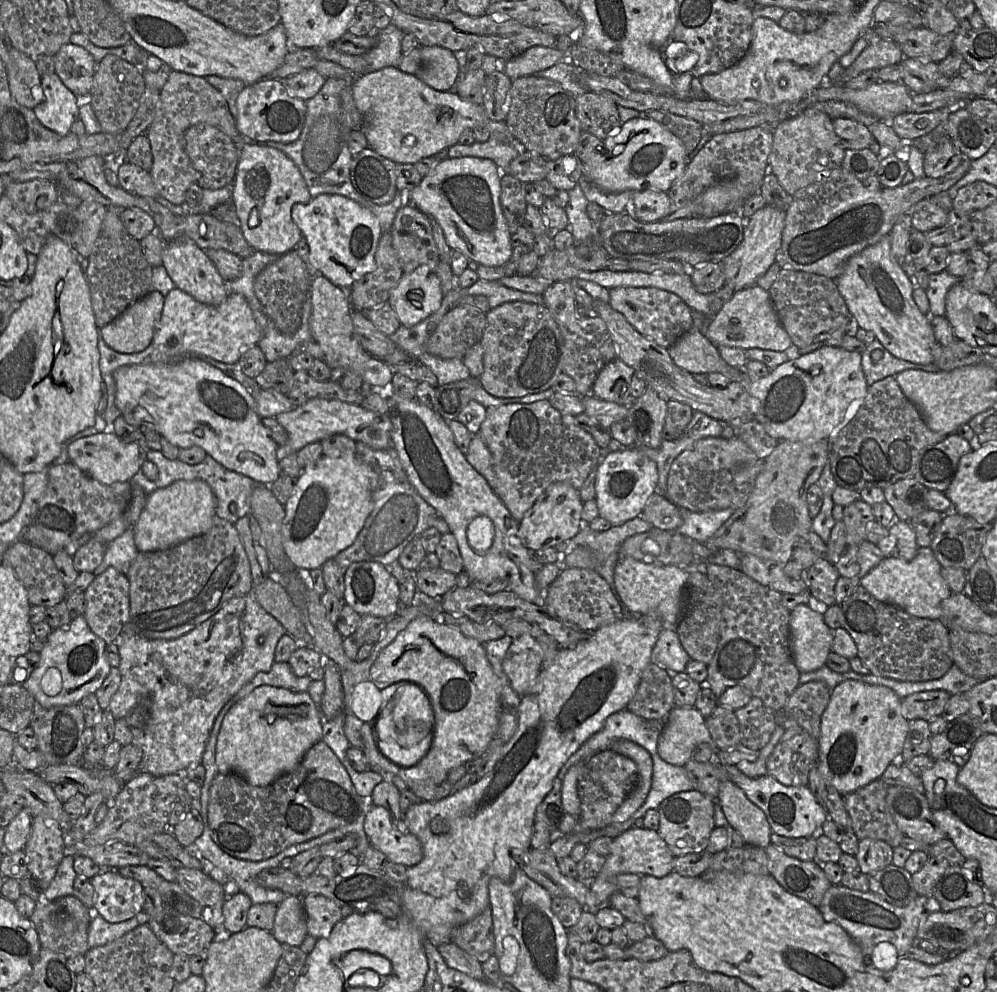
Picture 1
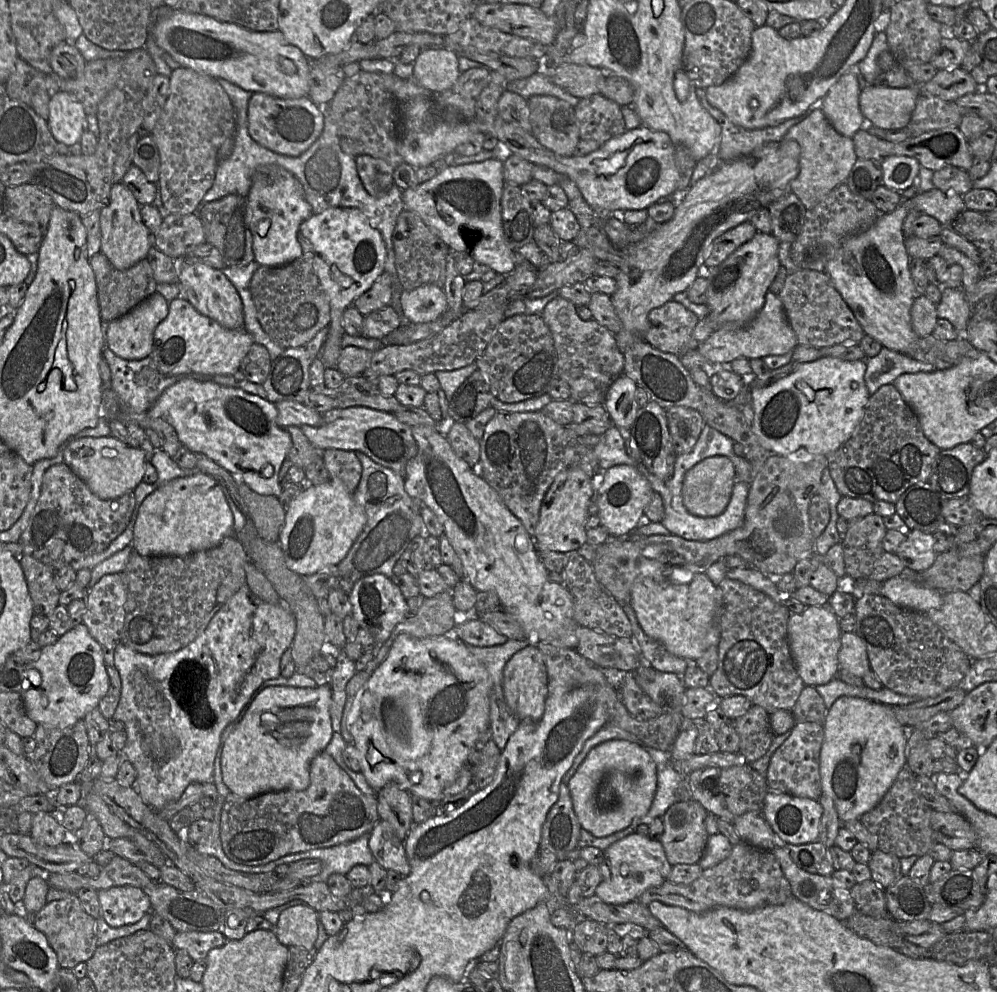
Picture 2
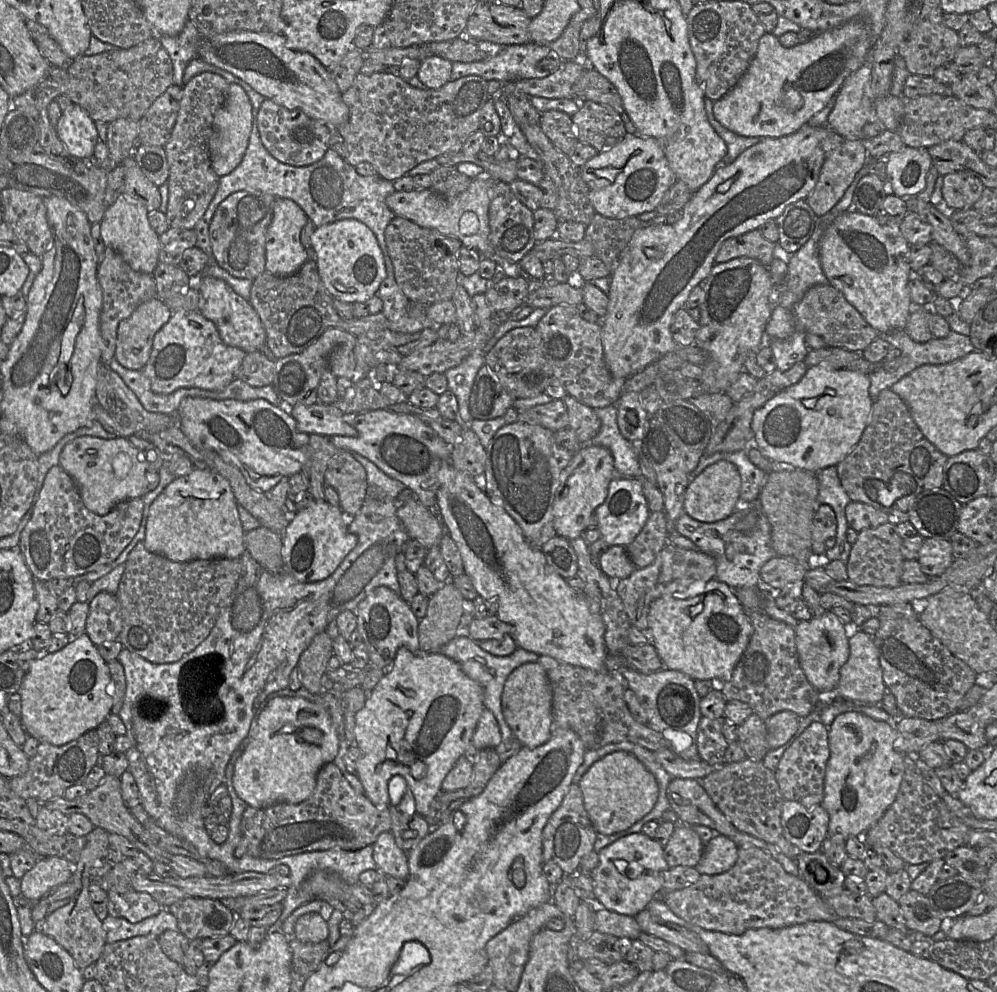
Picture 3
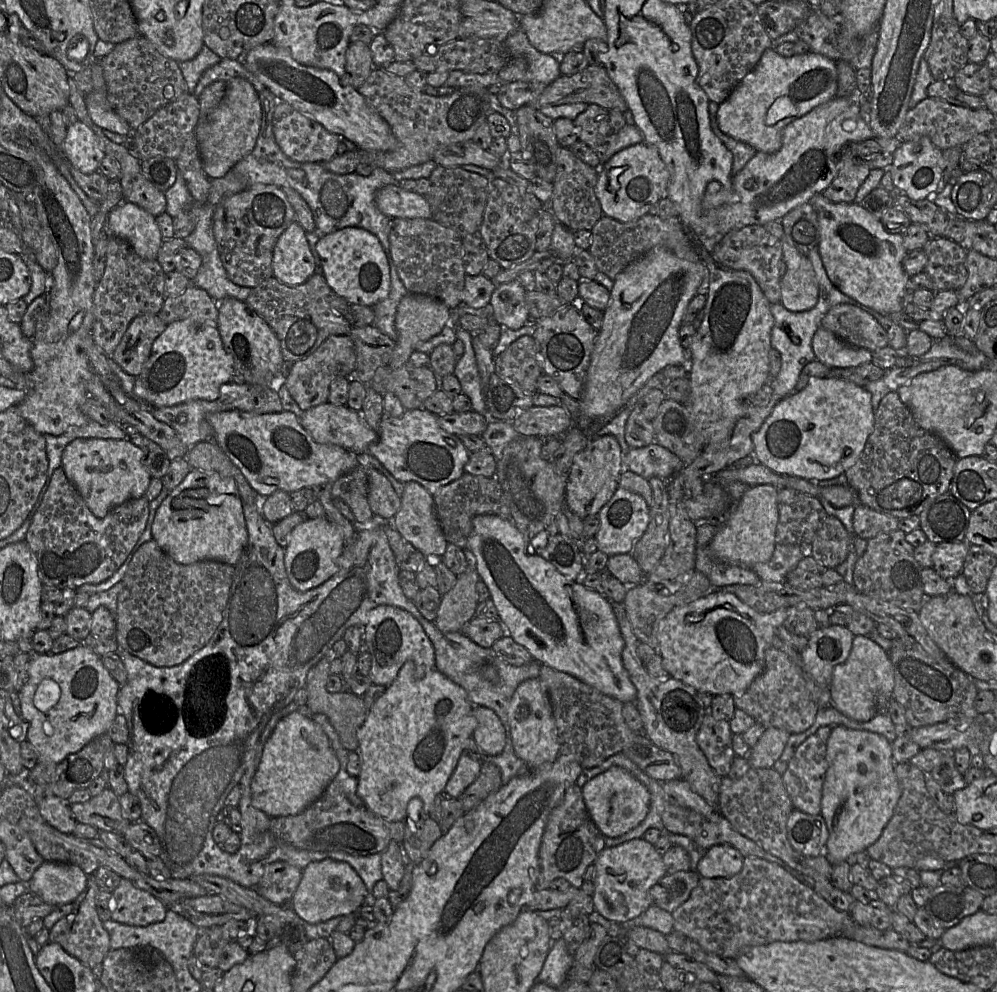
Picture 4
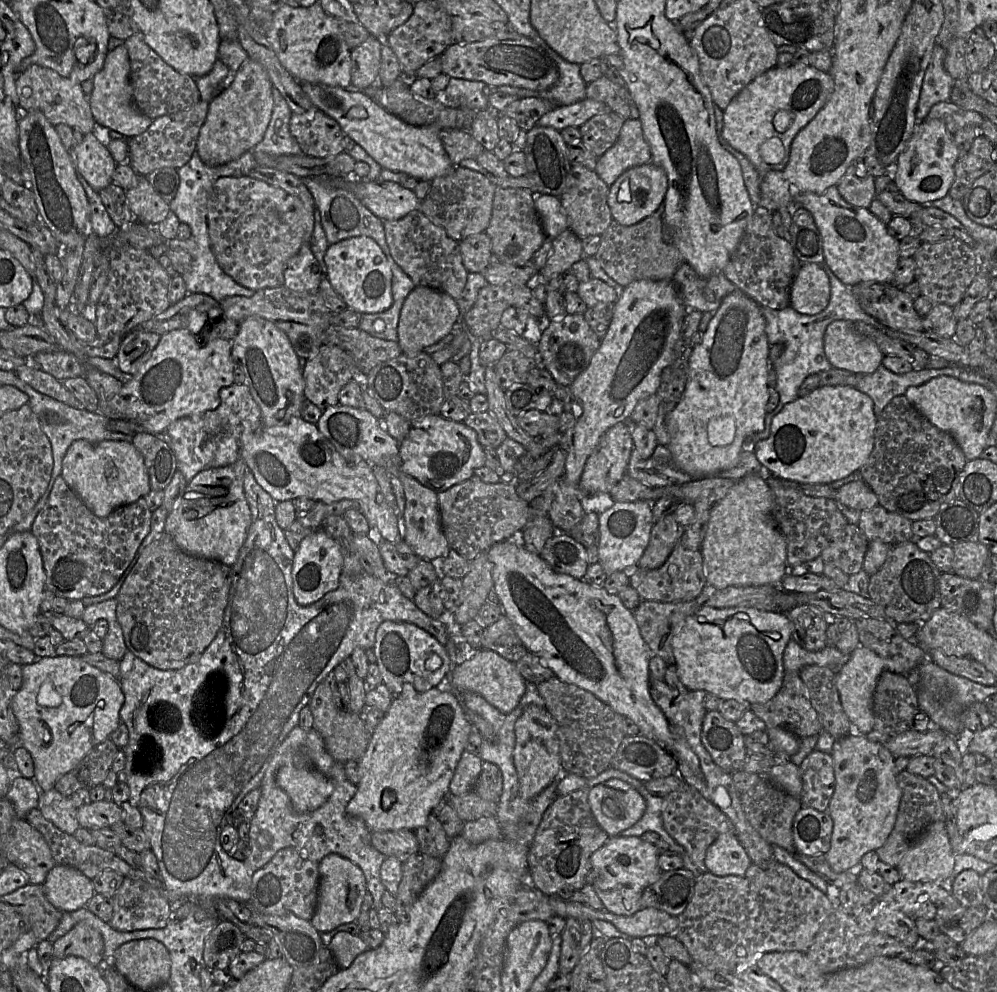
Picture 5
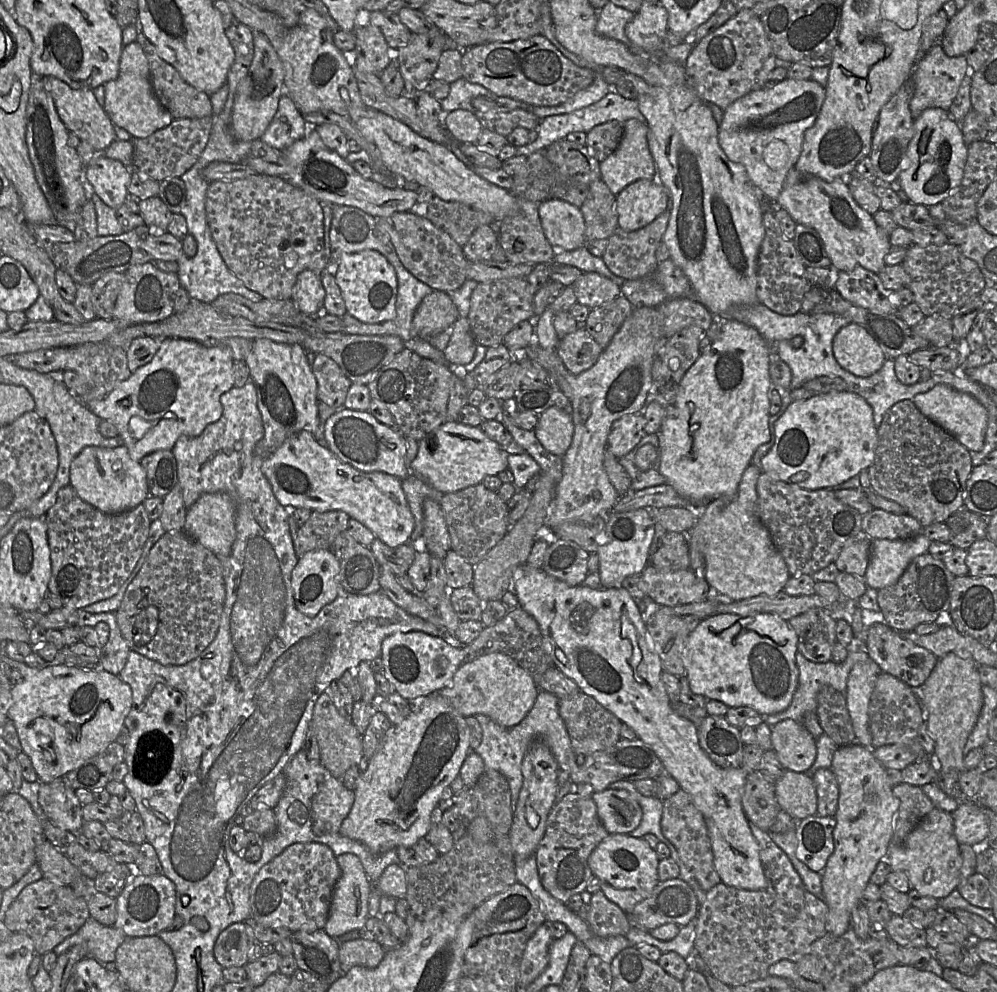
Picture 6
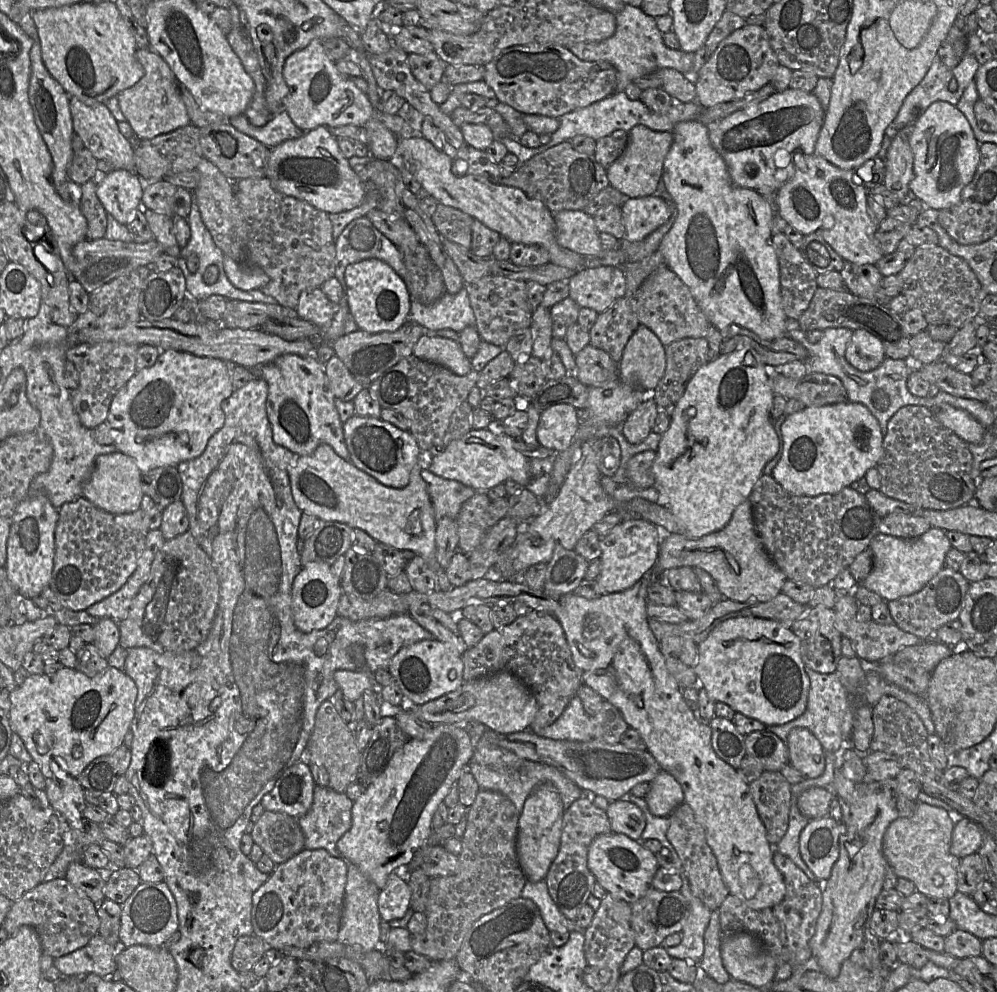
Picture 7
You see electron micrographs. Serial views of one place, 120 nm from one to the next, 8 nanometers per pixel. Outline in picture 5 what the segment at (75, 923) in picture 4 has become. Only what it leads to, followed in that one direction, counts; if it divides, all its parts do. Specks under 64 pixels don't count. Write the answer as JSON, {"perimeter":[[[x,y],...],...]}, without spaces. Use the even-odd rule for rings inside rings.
{"perimeter":[[[79,922],[53,943],[54,959],[81,957],[97,967],[104,958],[104,941],[99,930]]]}

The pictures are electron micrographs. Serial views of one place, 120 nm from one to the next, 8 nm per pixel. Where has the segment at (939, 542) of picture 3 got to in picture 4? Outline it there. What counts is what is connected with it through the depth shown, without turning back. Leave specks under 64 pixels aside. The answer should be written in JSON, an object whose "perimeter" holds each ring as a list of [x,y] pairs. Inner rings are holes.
{"perimeter":[[[966,541],[936,544],[932,568],[947,580],[956,578],[963,571],[969,545],[971,544]]]}

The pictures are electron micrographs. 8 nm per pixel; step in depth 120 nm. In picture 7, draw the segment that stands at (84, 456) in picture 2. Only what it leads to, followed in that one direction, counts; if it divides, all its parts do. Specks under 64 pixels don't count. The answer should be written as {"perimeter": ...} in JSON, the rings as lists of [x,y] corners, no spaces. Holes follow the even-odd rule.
{"perimeter":[[[122,452],[99,455],[89,480],[84,484],[82,497],[97,508],[113,514],[123,514],[140,508],[144,496],[142,472],[134,460]]]}

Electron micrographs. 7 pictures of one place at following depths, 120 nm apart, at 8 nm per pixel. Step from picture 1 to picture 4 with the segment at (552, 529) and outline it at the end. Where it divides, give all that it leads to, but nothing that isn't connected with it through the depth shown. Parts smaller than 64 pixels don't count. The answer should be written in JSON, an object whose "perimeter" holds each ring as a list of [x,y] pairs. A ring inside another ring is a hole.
{"perimeter":[[[612,435],[589,438],[587,446],[573,459],[566,481],[565,503],[583,520],[598,514],[619,487],[622,472],[621,448],[617,439]]]}

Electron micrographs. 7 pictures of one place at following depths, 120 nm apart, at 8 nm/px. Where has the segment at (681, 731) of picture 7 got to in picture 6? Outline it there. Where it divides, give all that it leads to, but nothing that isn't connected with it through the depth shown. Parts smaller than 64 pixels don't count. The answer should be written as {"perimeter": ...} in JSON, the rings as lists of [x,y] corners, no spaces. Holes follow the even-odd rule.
{"perimeter":[[[524,565],[515,571],[511,591],[517,597],[519,603],[518,607],[530,614],[538,623],[539,630],[542,636],[543,649],[550,656],[553,666],[561,671],[568,678],[572,679],[579,687],[580,692],[592,696],[600,705],[602,705],[613,715],[615,715],[622,723],[625,723],[629,727],[631,727],[638,735],[638,738],[640,738],[646,745],[648,745],[658,756],[664,766],[666,775],[674,778],[680,785],[681,789],[685,790],[691,796],[695,806],[704,816],[709,832],[709,837],[711,840],[714,866],[721,878],[721,881],[728,886],[739,889],[750,891],[766,890],[767,881],[760,860],[759,845],[751,831],[750,822],[743,810],[742,804],[744,786],[749,773],[742,767],[726,769],[716,765],[700,746],[698,737],[698,726],[693,722],[689,721],[688,719],[680,716],[674,710],[667,694],[665,685],[661,679],[664,668],[662,666],[661,659],[657,651],[655,650],[654,645],[647,632],[645,617],[639,611],[634,598],[629,594],[629,592],[624,588],[595,590],[589,587],[585,587],[583,585],[570,586],[567,583],[548,575],[542,569],[530,568],[527,565]]]}

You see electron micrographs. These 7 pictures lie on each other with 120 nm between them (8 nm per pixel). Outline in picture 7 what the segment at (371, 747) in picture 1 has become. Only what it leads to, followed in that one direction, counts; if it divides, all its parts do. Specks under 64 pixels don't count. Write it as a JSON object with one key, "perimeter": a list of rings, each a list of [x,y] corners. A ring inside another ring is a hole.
{"perimeter":[[[458,724],[433,725],[424,738],[408,739],[394,754],[386,771],[353,802],[351,827],[337,842],[342,857],[348,863],[356,865],[379,890],[385,887],[392,873],[402,874],[400,870],[407,868],[415,853],[427,843],[433,831],[432,817],[466,770],[473,751],[468,733]]]}

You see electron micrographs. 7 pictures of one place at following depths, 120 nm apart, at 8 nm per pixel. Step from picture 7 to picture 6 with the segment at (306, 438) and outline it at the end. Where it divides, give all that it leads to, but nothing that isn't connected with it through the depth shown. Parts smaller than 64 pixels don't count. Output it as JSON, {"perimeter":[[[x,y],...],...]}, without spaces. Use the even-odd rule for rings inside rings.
{"perimeter":[[[265,338],[255,339],[244,362],[257,389],[257,406],[264,427],[264,436],[255,446],[255,455],[269,456],[286,439],[301,431],[311,432],[319,443],[326,446],[323,424],[318,416],[317,381],[303,347]]]}

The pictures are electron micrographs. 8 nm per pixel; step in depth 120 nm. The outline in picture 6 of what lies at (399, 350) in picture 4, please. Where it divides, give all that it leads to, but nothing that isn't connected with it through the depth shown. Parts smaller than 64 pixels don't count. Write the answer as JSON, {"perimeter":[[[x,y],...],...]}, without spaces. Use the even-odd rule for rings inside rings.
{"perimeter":[[[433,290],[417,307],[412,327],[417,338],[428,339],[450,330],[458,318],[458,310],[449,295],[440,290]]]}

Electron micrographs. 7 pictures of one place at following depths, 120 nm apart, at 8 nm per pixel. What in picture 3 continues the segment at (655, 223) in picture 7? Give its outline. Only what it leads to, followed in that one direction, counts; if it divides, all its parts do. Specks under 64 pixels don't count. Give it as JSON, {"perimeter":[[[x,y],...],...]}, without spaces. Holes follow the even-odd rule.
{"perimeter":[[[627,133],[618,144],[588,160],[581,171],[595,211],[613,219],[638,217],[655,210],[678,180],[659,142],[640,134]]]}

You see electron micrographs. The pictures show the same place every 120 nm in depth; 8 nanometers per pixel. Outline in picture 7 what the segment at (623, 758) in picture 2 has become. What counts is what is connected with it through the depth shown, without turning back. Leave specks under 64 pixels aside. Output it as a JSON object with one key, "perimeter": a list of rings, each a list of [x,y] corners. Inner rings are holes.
{"perimeter":[[[624,798],[610,801],[606,814],[612,832],[622,833],[635,841],[641,840],[646,826],[646,818],[637,805]]]}

